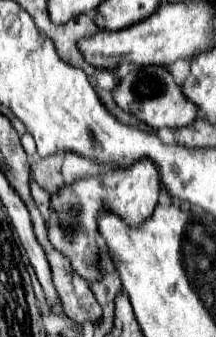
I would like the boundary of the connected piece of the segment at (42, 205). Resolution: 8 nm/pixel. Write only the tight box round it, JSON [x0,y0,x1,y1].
[30,178,52,218]

